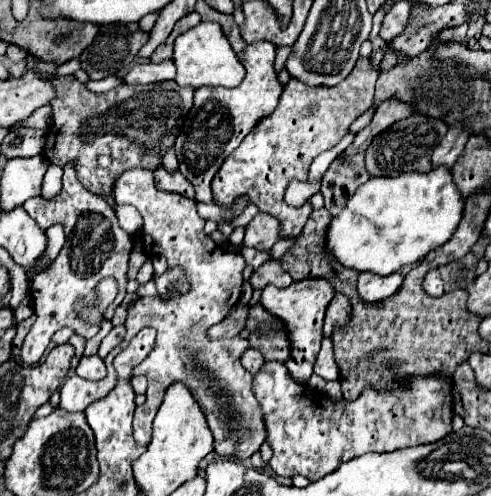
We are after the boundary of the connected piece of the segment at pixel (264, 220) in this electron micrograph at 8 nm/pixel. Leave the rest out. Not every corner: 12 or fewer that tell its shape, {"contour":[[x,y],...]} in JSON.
{"contour":[[258,212],[246,226],[244,246],[270,250],[280,240],[276,216]]}

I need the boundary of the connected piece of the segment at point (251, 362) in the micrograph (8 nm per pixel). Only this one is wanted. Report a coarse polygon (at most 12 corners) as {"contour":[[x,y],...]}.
{"contour":[[248,348],[240,362],[248,372],[256,374],[264,358],[256,348]]}

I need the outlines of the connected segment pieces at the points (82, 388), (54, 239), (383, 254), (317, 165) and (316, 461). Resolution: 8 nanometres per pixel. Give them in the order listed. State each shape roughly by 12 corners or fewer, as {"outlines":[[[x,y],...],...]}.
{"outlines":[[[123,343],[104,359],[102,380],[68,376],[60,388],[60,408],[86,410],[114,388],[113,360]],[[62,226],[46,230],[46,250],[42,268],[46,268],[62,249]],[[450,168],[376,176],[332,218],[344,266],[386,276],[448,242]],[[348,133],[334,148],[318,155],[308,181],[321,179],[330,164],[351,145]],[[266,362],[252,390],[278,476],[318,480],[366,452],[452,432],[452,378],[354,402]]]}

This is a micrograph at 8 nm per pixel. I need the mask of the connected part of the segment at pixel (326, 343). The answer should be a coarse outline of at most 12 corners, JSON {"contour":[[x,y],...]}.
{"contour":[[322,338],[314,372],[324,380],[338,380],[332,338]]}

